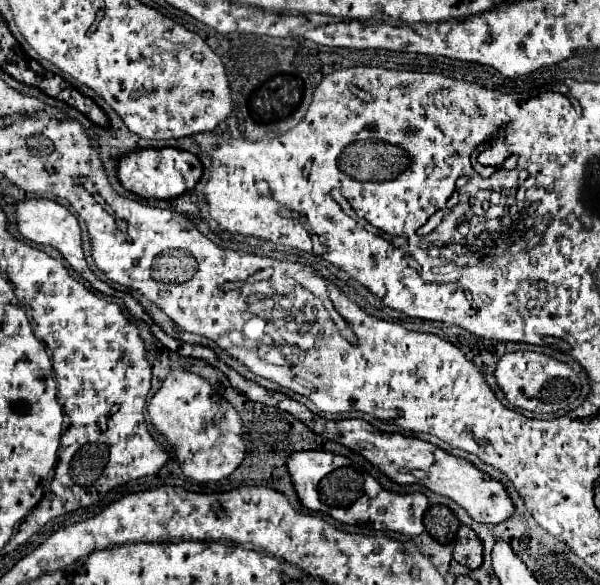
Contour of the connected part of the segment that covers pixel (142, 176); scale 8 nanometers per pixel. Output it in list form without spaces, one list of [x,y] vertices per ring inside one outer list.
[[[146,148],[146,150],[134,150],[126,156],[118,158],[118,180],[124,186],[124,190],[134,192],[142,198],[156,198],[156,200],[170,200],[178,198],[190,188],[196,186],[196,182],[202,176],[202,164],[198,156],[176,150],[176,148]]]

